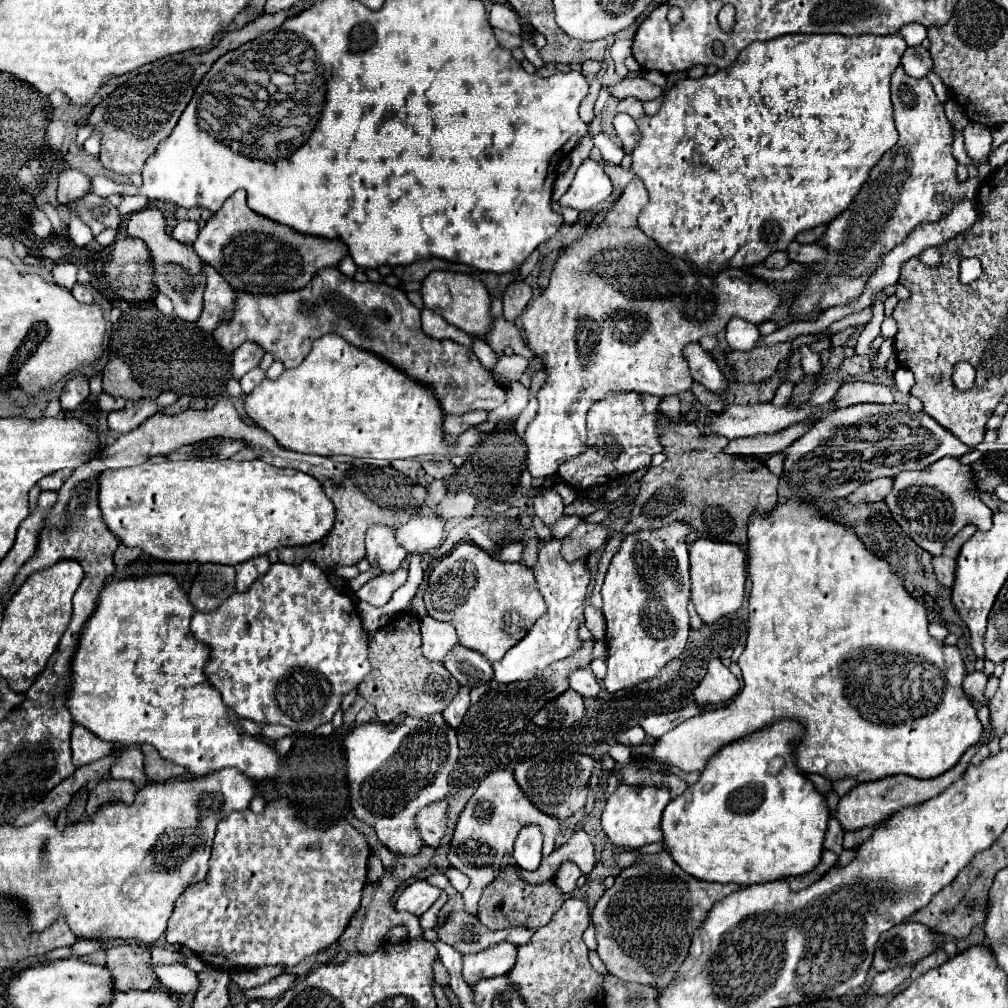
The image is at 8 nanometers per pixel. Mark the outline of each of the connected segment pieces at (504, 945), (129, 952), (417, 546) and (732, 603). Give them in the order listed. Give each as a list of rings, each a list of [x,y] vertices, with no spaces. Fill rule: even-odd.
[[[500,942],[500,944],[494,944],[482,952],[476,952],[476,954],[464,954],[464,980],[472,986],[476,980],[482,980],[482,978],[488,978],[488,976],[502,976],[502,974],[508,974],[514,964],[516,964],[516,944],[510,944],[510,942]]]
[[[120,944],[106,950],[106,966],[114,974],[114,986],[118,992],[150,990],[158,978],[148,968],[150,950],[136,944]]]
[[[414,516],[396,530],[396,542],[408,554],[426,554],[442,544],[444,538],[444,518],[440,516]]]
[[[698,538],[690,546],[690,582],[692,582],[692,602],[696,612],[706,624],[716,622],[724,614],[736,612],[744,602],[746,584],[746,554],[738,544],[714,542],[708,538]]]

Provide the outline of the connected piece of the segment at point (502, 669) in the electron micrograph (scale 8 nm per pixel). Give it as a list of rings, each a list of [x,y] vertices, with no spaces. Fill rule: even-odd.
[[[540,540],[538,542],[538,560],[530,566],[536,578],[536,586],[548,604],[546,616],[538,618],[530,632],[512,646],[500,662],[494,662],[494,678],[500,684],[528,680],[542,672],[552,662],[564,660],[572,656],[580,646],[582,640],[578,638],[578,628],[584,622],[584,608],[586,608],[586,594],[590,584],[590,570],[586,558],[578,558],[574,562],[566,562],[562,556],[562,540]]]

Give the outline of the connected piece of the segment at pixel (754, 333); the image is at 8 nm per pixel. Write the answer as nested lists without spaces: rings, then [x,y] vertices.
[[[732,318],[726,326],[726,340],[732,350],[742,350],[742,352],[752,350],[758,338],[760,338],[758,326],[742,318]]]

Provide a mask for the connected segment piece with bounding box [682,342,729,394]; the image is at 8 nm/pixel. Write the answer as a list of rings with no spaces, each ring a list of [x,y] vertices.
[[[698,342],[696,344],[688,344],[688,348],[684,348],[682,356],[686,358],[690,374],[698,384],[702,384],[710,392],[718,392],[718,394],[726,392],[729,381],[724,380],[724,374],[720,372],[720,368],[714,362],[712,354],[702,350],[702,346]]]

